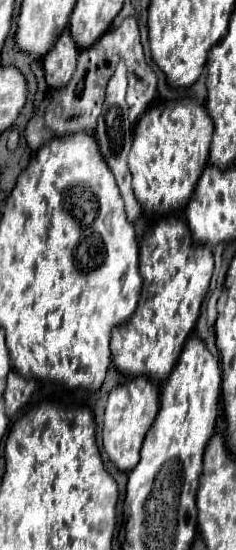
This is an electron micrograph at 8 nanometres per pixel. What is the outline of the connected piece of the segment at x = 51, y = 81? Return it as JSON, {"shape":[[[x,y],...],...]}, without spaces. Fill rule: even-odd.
{"shape":[[[63,30],[63,34],[53,44],[53,48],[43,58],[45,80],[51,88],[61,88],[71,80],[75,72],[77,54],[79,54],[79,48],[73,42],[69,30]]]}

